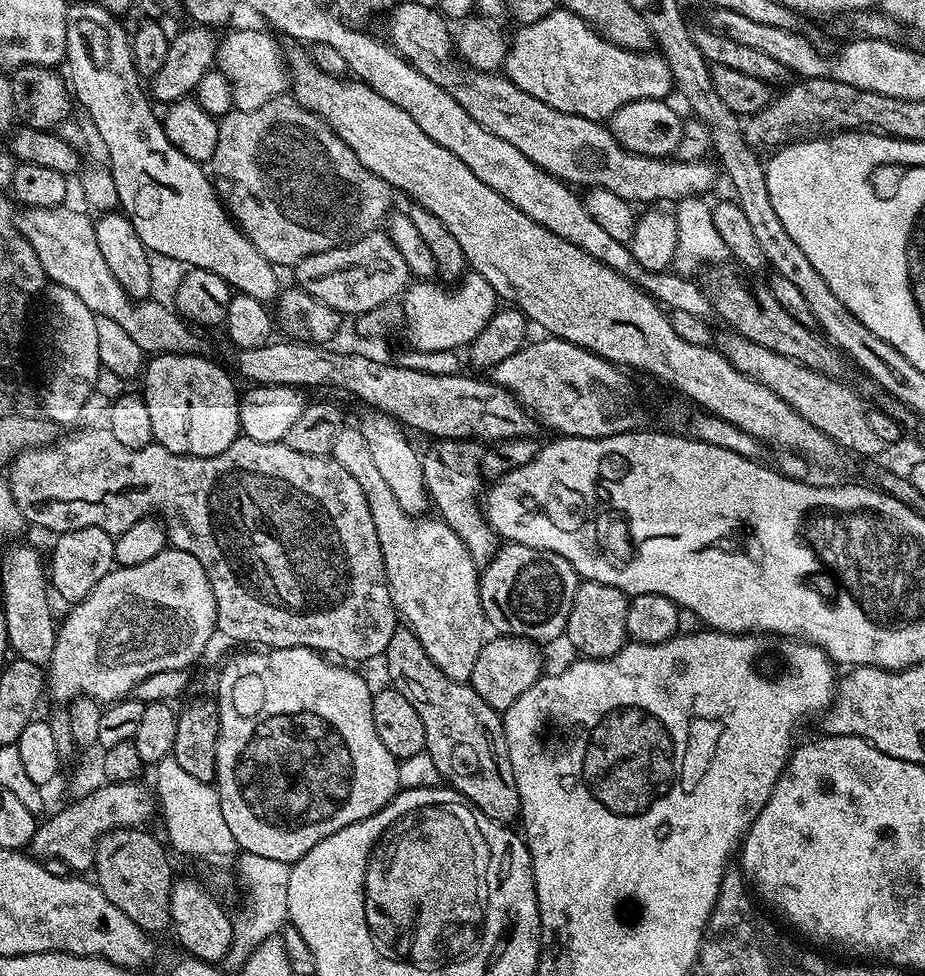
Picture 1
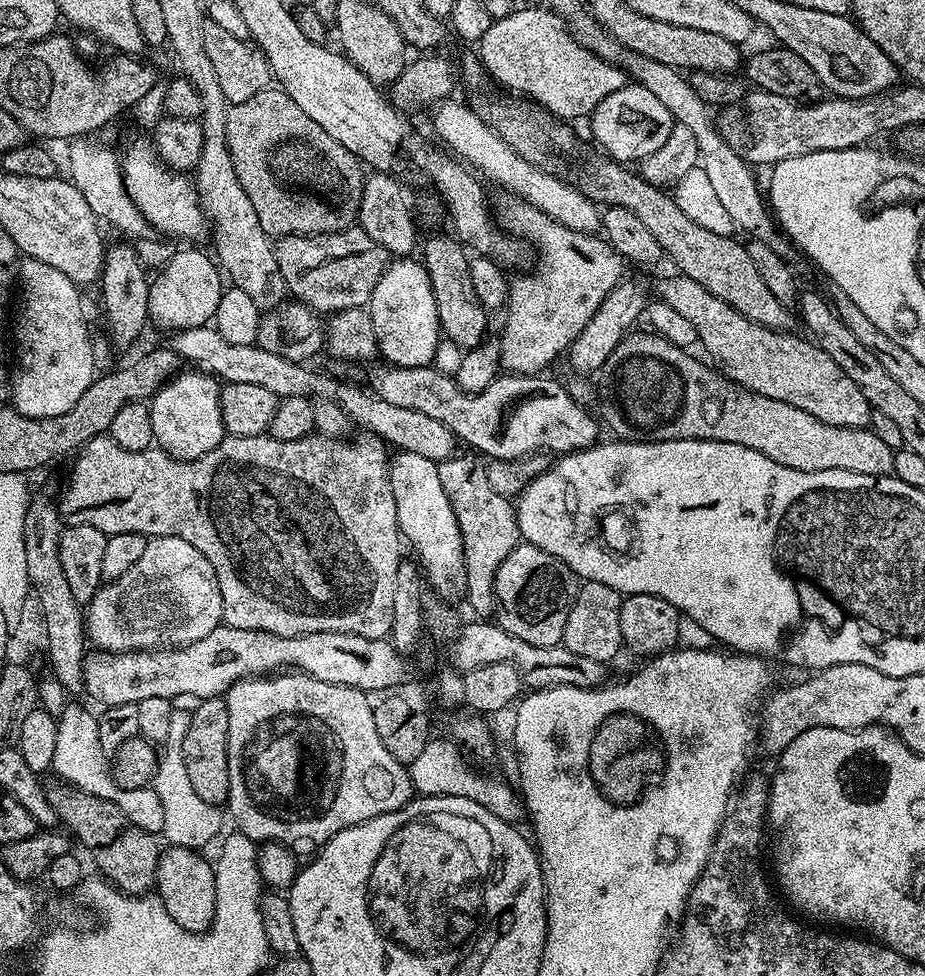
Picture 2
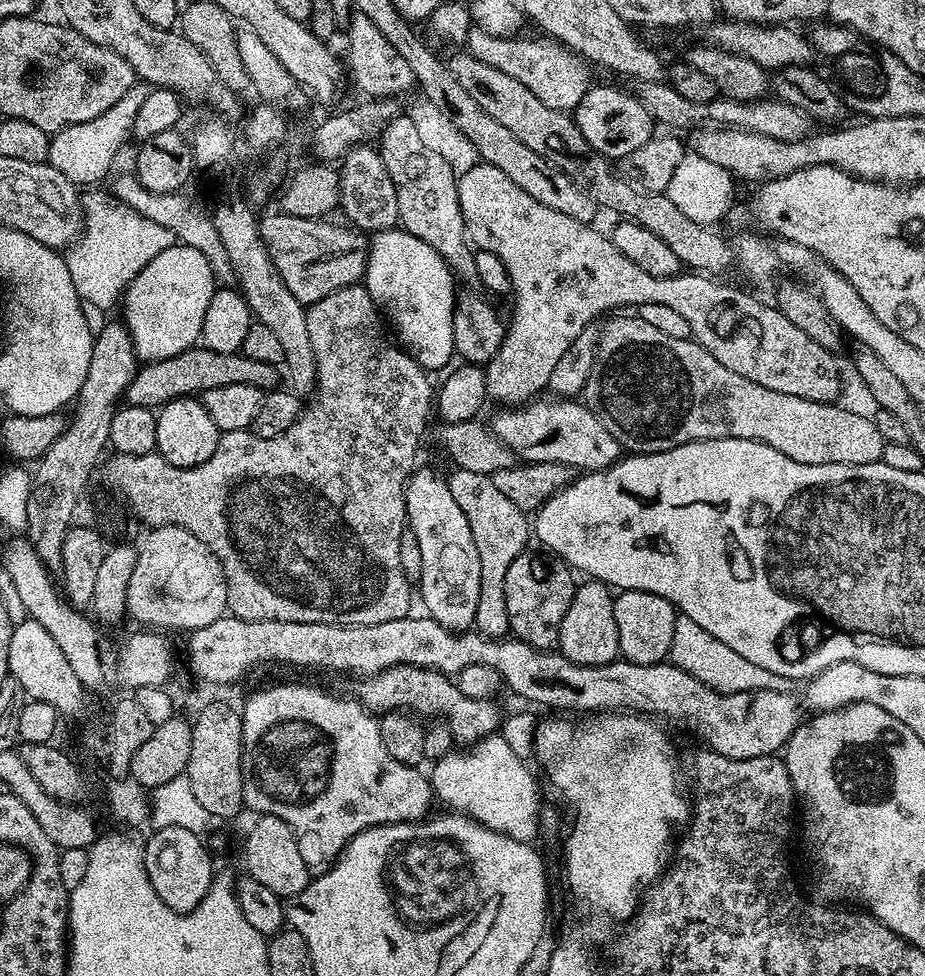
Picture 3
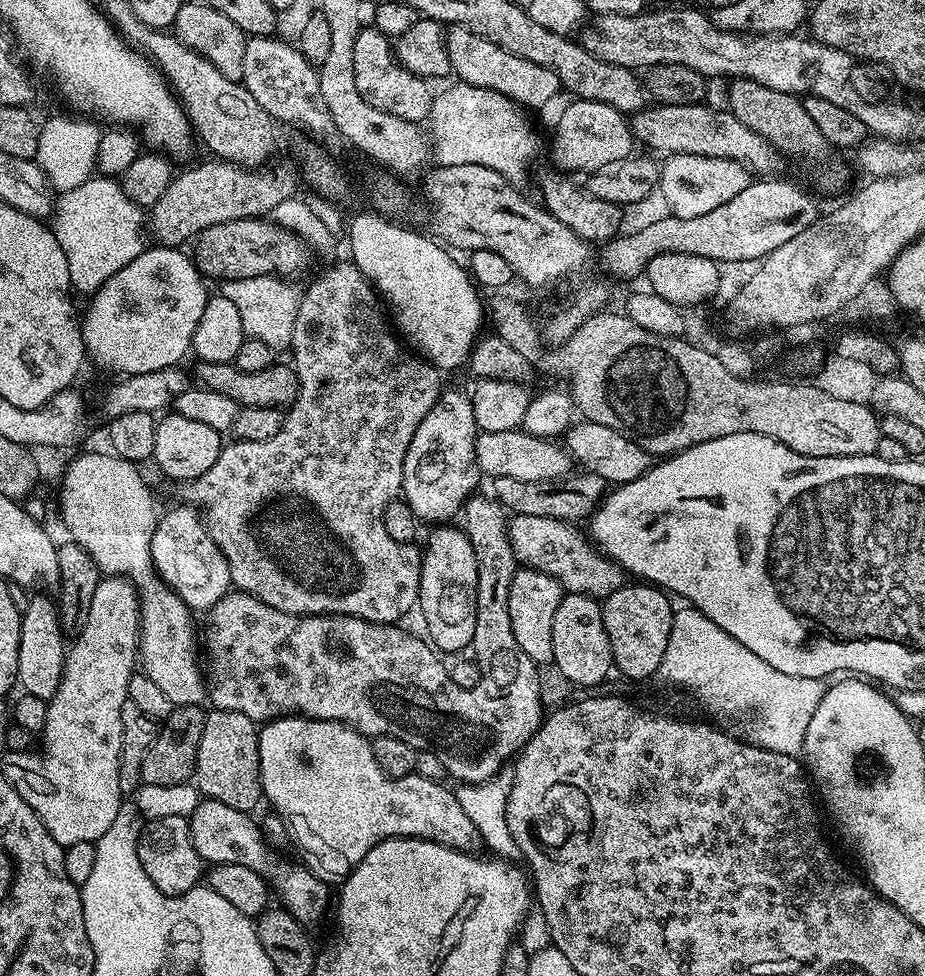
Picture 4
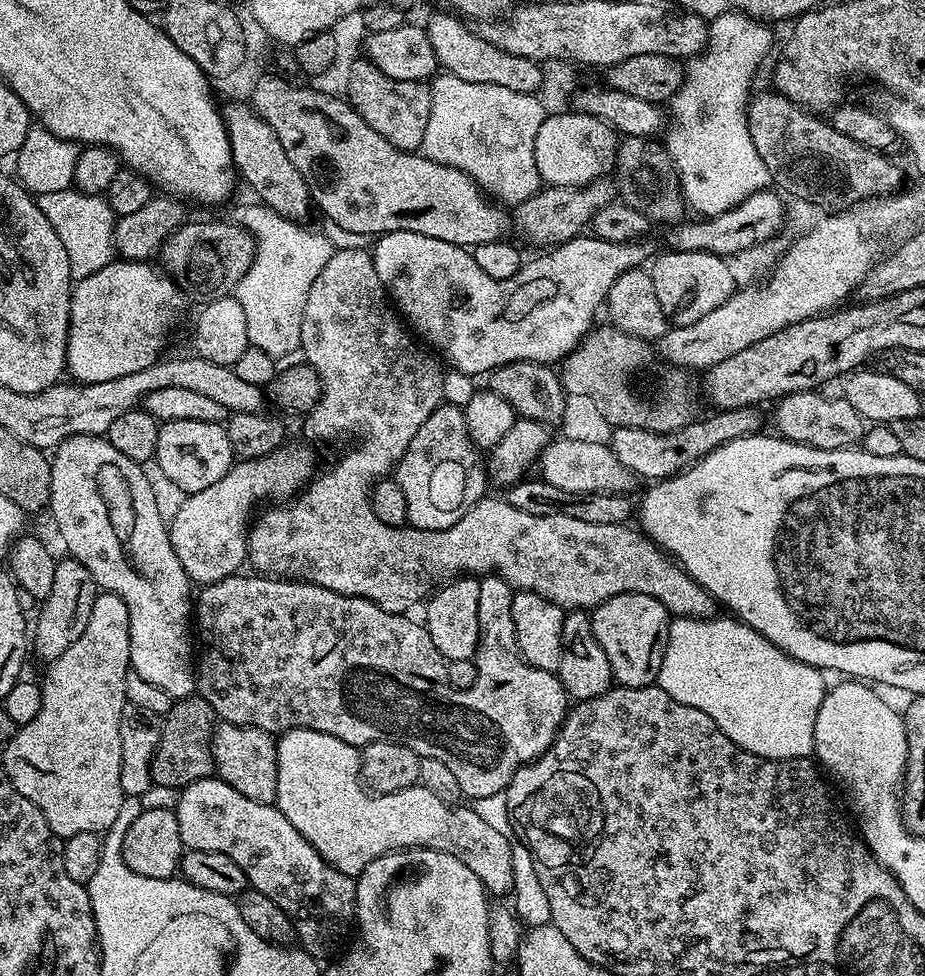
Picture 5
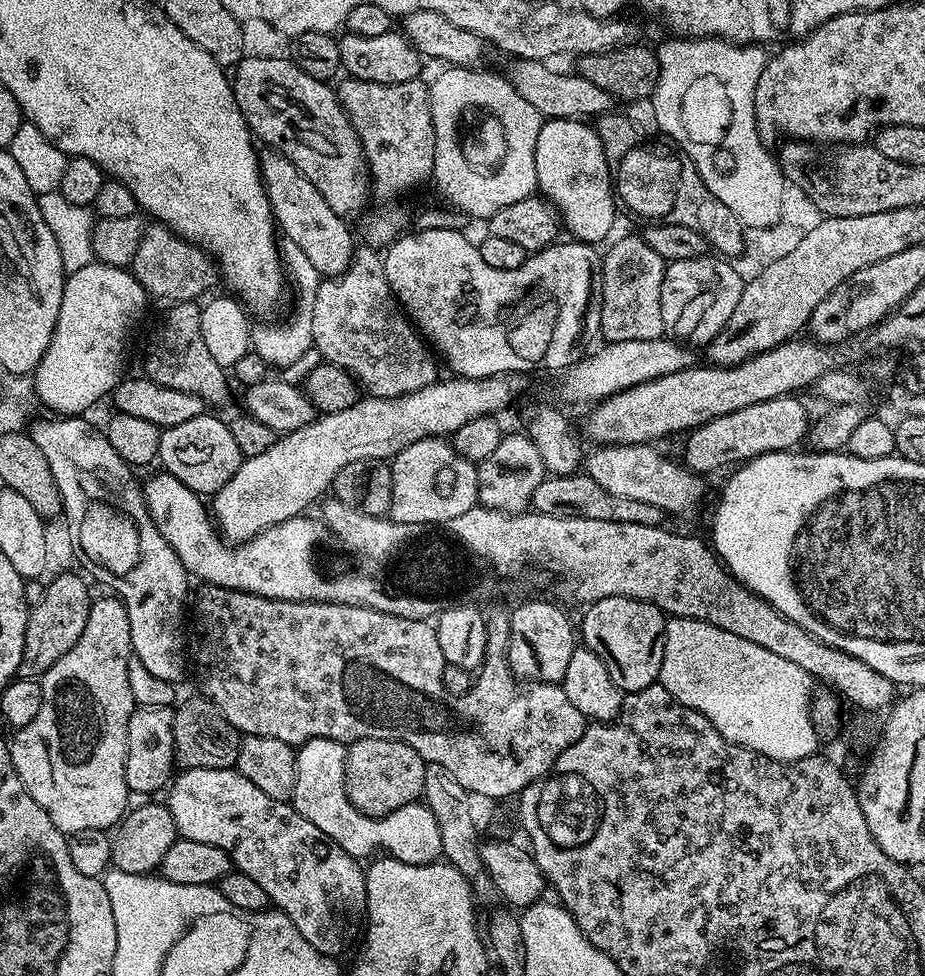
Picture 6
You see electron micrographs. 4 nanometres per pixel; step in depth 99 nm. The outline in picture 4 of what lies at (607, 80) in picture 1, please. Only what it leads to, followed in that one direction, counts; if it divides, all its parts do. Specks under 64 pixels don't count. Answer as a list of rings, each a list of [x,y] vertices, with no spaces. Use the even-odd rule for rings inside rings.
[[[457,24],[451,25],[447,29],[447,34],[448,53],[457,81],[494,90],[525,109],[544,108],[559,92],[562,92],[560,79],[558,74],[554,74],[554,70],[546,70],[546,66],[538,66],[538,62],[518,58],[518,54],[510,54],[502,50],[502,46],[494,46],[494,42]]]

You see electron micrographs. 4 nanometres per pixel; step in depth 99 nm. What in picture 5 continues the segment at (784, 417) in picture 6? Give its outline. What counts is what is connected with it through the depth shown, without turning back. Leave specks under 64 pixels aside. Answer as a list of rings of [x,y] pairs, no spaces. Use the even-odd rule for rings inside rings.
[[[755,407],[751,408],[725,408],[713,411],[713,416],[698,418],[687,424],[682,430],[673,432],[651,432],[637,428],[613,427],[610,447],[612,453],[641,481],[655,482],[669,480],[679,472],[685,472],[691,464],[696,464],[706,454],[726,446],[743,436],[755,436],[761,431],[760,416]]]

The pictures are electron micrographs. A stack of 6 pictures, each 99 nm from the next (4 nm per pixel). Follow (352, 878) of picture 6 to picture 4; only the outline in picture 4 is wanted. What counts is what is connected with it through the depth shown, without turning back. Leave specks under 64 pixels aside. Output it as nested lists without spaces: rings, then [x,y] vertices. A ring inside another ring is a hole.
[[[201,799],[199,806],[188,817],[194,850],[198,850],[201,861],[209,865],[234,862],[238,866],[250,866],[250,870],[254,870],[268,881],[275,895],[276,892],[280,895],[279,903],[287,908],[295,920],[305,926],[313,926],[312,924],[318,923],[323,918],[327,908],[329,911],[330,896],[328,900],[327,888],[329,885],[303,863],[291,864],[288,860],[279,860],[272,853],[271,846],[264,841],[259,826],[251,820],[252,818],[249,813],[234,810],[234,806],[226,806],[226,802]]]

